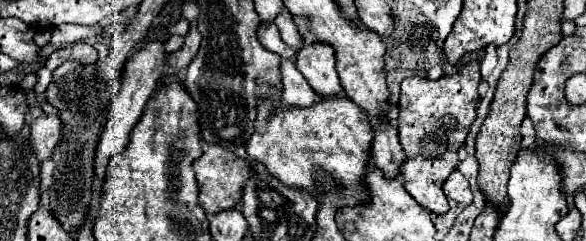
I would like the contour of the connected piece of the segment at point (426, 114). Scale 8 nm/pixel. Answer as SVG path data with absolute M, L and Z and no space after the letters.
M473 60L465 64L457 74L453 76L441 76L439 80L427 80L427 78L405 78L401 82L401 98L399 98L399 140L407 154L405 164L401 166L403 174L403 186L405 190L429 212L445 214L449 210L447 198L441 190L441 184L447 180L447 176L457 168L459 164L459 148L467 138L467 132L477 116L477 104L479 104L479 92L477 86L481 82L479 62Z

